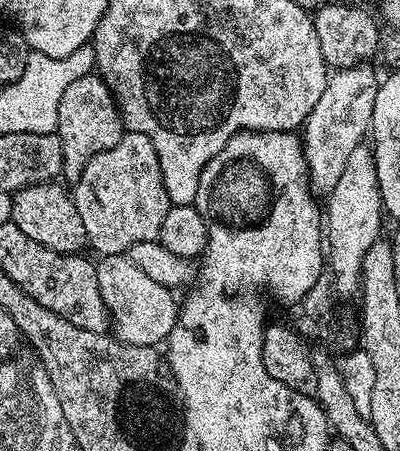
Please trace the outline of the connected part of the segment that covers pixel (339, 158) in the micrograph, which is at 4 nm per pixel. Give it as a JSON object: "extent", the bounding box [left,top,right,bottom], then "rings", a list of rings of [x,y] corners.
{"extent":[300,66,379,194],"rings":[[[370,66],[339,68],[327,79],[324,94],[320,94],[320,102],[312,106],[312,114],[308,114],[300,132],[306,170],[315,193],[329,194],[333,190],[344,173],[352,150],[367,139],[372,128],[372,110],[379,83],[379,77],[374,77]]]}

